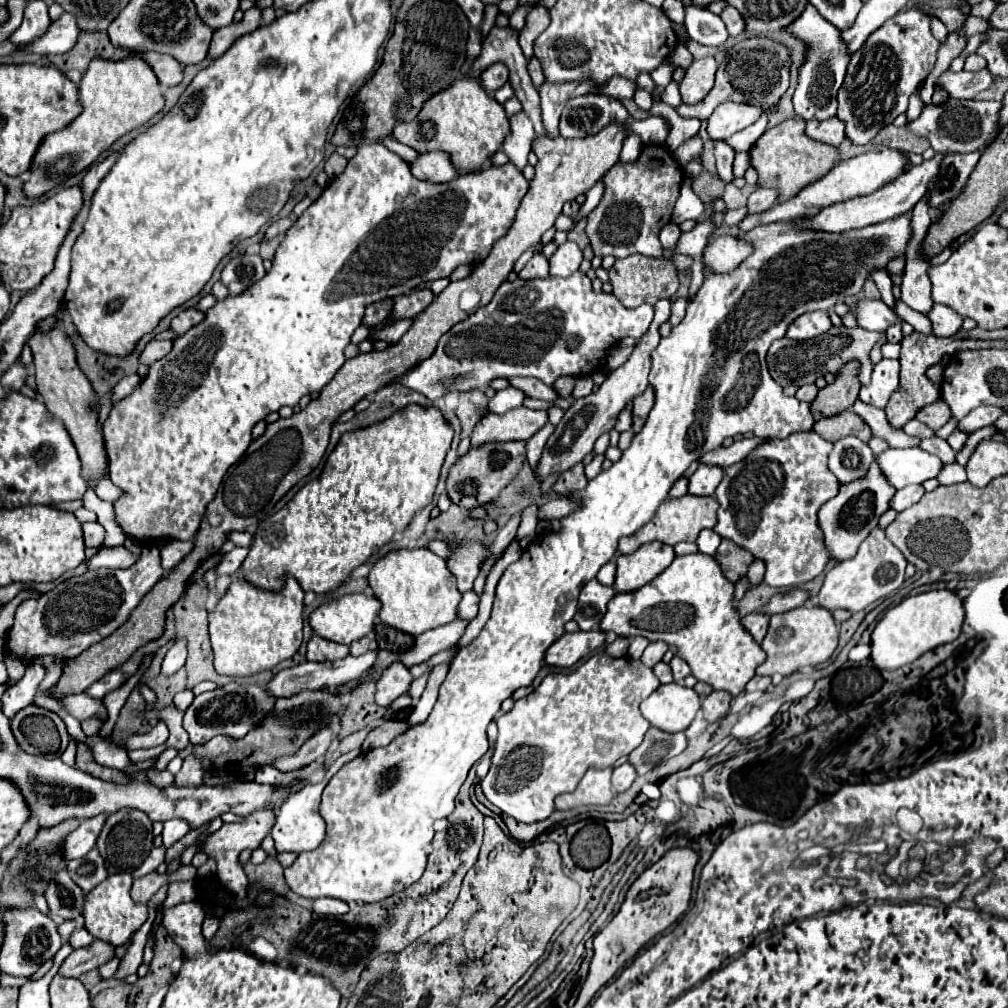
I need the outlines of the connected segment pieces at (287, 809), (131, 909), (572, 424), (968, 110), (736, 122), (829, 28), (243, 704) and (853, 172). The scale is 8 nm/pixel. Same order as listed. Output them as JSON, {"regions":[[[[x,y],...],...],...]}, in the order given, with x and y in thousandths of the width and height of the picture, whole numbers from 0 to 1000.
{"regions":[[[[357,743],[349,744],[337,750],[323,765],[322,769],[317,772],[315,767],[312,767],[303,772],[304,779],[301,783],[289,787],[281,799],[275,805],[275,814],[273,820],[269,822],[269,830],[273,832],[273,842],[275,846],[281,844],[293,844],[293,846],[301,846],[301,844],[311,844],[311,840],[316,840],[318,834],[322,832],[322,814],[316,809],[316,793],[318,793],[318,785],[324,779],[326,774],[342,759],[357,749]]],[[[114,866],[108,868],[104,874],[100,874],[92,884],[84,888],[84,900],[82,900],[82,912],[84,922],[98,934],[104,934],[112,939],[120,939],[128,934],[128,930],[134,926],[148,910],[146,898],[132,896],[130,888],[130,868],[128,866]]],[[[656,297],[650,302],[650,314],[648,314],[648,322],[644,324],[644,328],[630,340],[630,346],[626,350],[626,354],[622,356],[622,360],[618,360],[612,368],[602,372],[602,378],[586,392],[572,396],[563,408],[561,414],[557,416],[557,420],[551,424],[549,432],[545,434],[541,445],[539,445],[539,453],[535,457],[533,463],[533,473],[535,477],[539,477],[543,471],[547,469],[559,469],[564,463],[568,463],[570,459],[576,459],[580,451],[584,451],[588,447],[588,439],[592,438],[594,432],[602,430],[608,426],[614,408],[624,402],[628,398],[628,394],[636,392],[640,388],[640,384],[644,382],[642,372],[644,372],[644,364],[646,364],[646,348],[652,344],[656,332],[654,332],[654,324],[656,320],[660,320],[666,313],[666,299],[664,297]]],[[[941,98],[936,104],[920,104],[910,120],[902,122],[902,128],[910,134],[922,138],[928,152],[965,152],[975,150],[987,136],[989,130],[989,110],[993,110],[991,100],[953,100]]],[[[715,102],[707,114],[701,118],[701,132],[707,140],[721,138],[727,132],[747,124],[755,116],[755,106],[741,104],[741,102]]],[[[801,5],[797,15],[793,19],[789,19],[789,23],[785,23],[781,27],[781,31],[795,37],[803,45],[801,59],[793,70],[793,84],[791,84],[789,94],[787,94],[789,112],[799,120],[803,120],[803,118],[816,120],[816,118],[826,116],[830,110],[830,98],[828,96],[830,96],[830,90],[836,82],[842,59],[844,59],[838,51],[836,41],[834,41],[832,29],[826,27],[822,21],[818,21],[805,5]]],[[[229,676],[223,682],[195,689],[193,695],[189,697],[189,701],[184,705],[182,721],[188,727],[189,739],[205,737],[207,733],[211,733],[215,729],[239,733],[247,725],[251,725],[251,721],[255,721],[255,717],[259,717],[259,713],[263,709],[267,709],[267,705],[271,705],[271,697],[273,697],[273,691],[267,689],[267,686],[263,682],[253,680],[253,678]]],[[[878,148],[872,152],[856,152],[856,154],[850,154],[846,158],[834,160],[822,170],[822,174],[818,174],[811,182],[803,182],[803,186],[797,186],[787,197],[783,197],[779,201],[771,201],[763,209],[757,209],[751,213],[741,213],[733,221],[733,227],[735,227],[735,231],[741,231],[751,223],[761,223],[761,221],[771,221],[771,219],[787,219],[791,215],[805,215],[811,209],[818,207],[826,201],[840,199],[840,197],[854,195],[854,193],[862,193],[862,191],[870,189],[872,186],[880,184],[882,180],[890,178],[890,174],[896,172],[896,166],[900,160],[902,158],[894,150],[886,150],[886,148]]]]}

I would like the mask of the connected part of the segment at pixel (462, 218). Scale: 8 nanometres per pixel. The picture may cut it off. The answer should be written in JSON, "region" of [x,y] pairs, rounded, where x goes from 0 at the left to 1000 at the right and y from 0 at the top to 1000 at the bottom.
{"region":[[[366,142],[366,144],[356,146],[354,154],[350,158],[346,158],[342,170],[336,176],[332,176],[326,184],[322,186],[318,195],[285,229],[283,237],[279,239],[279,243],[273,249],[269,269],[261,277],[257,277],[253,283],[249,283],[243,291],[227,293],[221,299],[215,299],[215,303],[205,309],[203,316],[195,324],[188,326],[184,332],[180,332],[172,338],[172,346],[168,348],[168,352],[164,352],[164,356],[160,356],[160,358],[152,360],[152,364],[148,364],[148,370],[144,372],[140,382],[110,406],[108,416],[102,422],[102,434],[104,434],[106,451],[108,451],[110,477],[112,477],[112,481],[116,481],[122,487],[120,493],[114,495],[112,503],[114,503],[116,519],[126,533],[130,533],[138,539],[156,537],[156,535],[189,537],[197,525],[201,511],[203,511],[205,499],[211,497],[215,483],[219,481],[221,471],[245,447],[245,443],[249,439],[251,422],[255,418],[261,418],[269,408],[277,408],[281,402],[293,404],[301,392],[309,392],[313,388],[318,388],[330,376],[330,372],[342,360],[340,346],[346,342],[350,328],[358,322],[362,305],[372,301],[372,299],[378,299],[382,295],[402,293],[418,281],[445,275],[447,269],[451,269],[455,263],[477,261],[485,253],[489,241],[505,229],[517,197],[525,189],[523,178],[517,174],[517,170],[513,170],[513,166],[509,166],[509,162],[501,162],[497,166],[485,164],[479,170],[463,172],[463,174],[449,178],[445,182],[416,180],[406,172],[404,160],[400,160],[396,154],[388,152],[386,148],[382,148],[376,142]]]}

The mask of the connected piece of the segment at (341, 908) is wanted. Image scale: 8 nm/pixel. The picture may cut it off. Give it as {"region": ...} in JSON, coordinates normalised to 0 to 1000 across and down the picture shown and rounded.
{"region":[[[314,892],[311,894],[311,900],[309,900],[313,906],[316,908],[340,908],[346,904],[346,898],[342,894],[336,894],[336,892]]]}

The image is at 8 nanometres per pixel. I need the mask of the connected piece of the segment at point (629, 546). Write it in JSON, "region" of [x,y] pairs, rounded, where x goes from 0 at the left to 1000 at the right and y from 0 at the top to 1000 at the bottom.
{"region":[[[678,491],[674,495],[660,495],[656,503],[650,507],[648,515],[638,521],[630,531],[618,533],[614,537],[614,549],[622,551],[632,547],[636,541],[654,537],[660,541],[672,541],[676,537],[689,537],[695,525],[707,525],[711,519],[711,497],[709,493],[689,493],[689,491]]]}

